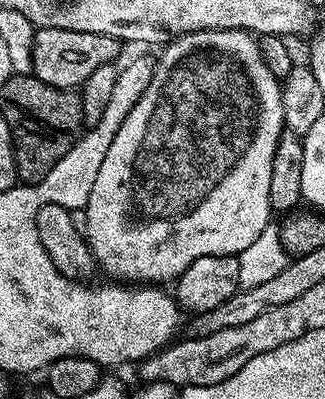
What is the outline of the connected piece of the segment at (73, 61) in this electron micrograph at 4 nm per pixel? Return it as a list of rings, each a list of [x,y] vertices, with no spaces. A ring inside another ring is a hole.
[[[39,27],[33,33],[33,70],[39,81],[52,87],[66,89],[80,88],[99,69],[99,65],[107,65],[116,60],[122,44],[118,40],[99,33],[79,33],[71,29],[55,29]]]

